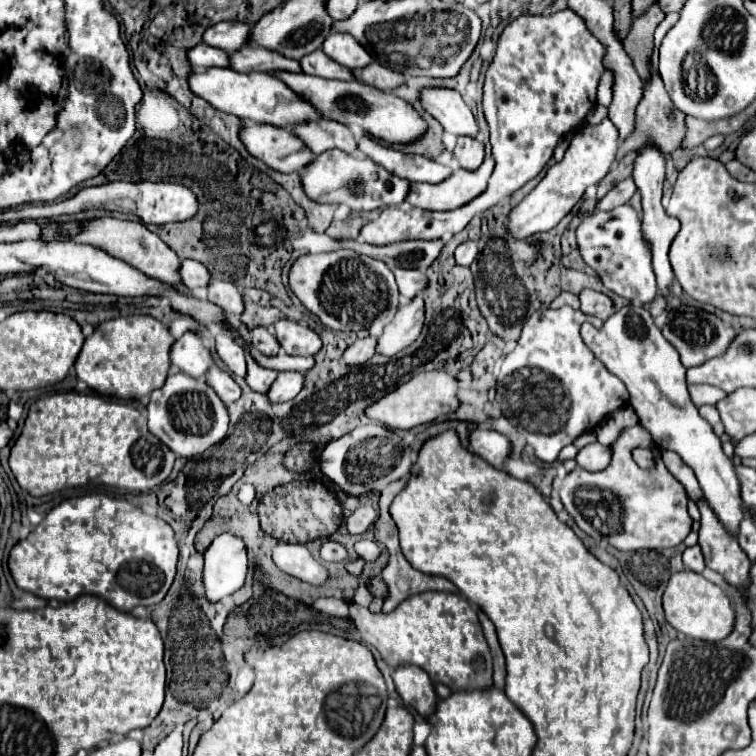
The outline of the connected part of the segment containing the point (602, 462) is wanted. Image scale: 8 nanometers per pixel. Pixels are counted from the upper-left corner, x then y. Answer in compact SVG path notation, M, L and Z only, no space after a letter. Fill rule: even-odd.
M591 443L579 451L577 463L587 471L603 471L603 467L611 463L611 447L605 447L601 443Z

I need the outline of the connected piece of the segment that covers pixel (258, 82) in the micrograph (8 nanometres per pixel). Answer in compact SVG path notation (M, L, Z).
M213 67L213 69L207 69L205 73L191 73L189 85L195 95L207 99L207 103L211 103L215 109L237 115L239 119L251 119L257 123L289 127L291 123L307 123L307 119L321 117L319 111L311 103L305 103L303 97L295 95L295 91L291 91L281 79L269 73L245 75L231 69Z

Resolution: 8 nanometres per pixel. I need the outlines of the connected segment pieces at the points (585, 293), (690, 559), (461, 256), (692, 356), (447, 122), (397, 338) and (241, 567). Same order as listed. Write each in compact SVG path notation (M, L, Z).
M583 289L579 293L579 299L581 299L581 311L583 313L595 315L595 317L599 317L603 321L611 317L611 311L615 311L613 301L605 293L595 291L595 289Z
M699 545L685 549L685 553L683 553L683 563L685 563L685 567L689 567L689 569L695 571L695 573L703 573L705 563L703 563L703 555L701 555Z
M465 241L465 243L461 243L461 245L455 249L455 259L457 259L459 265L469 267L469 265L475 261L477 253L479 253L477 243L473 243L473 241Z
M681 307L681 309L667 311L667 323L663 325L663 335L679 351L681 363L685 367L695 367L695 365L705 363L711 357L721 355L727 349L727 345L733 341L735 331L733 331L733 327L723 325L723 321L713 313L707 313L701 309L691 309L691 307Z
M423 89L421 91L421 103L425 111L429 111L447 133L453 133L457 137L477 137L479 127L471 113L471 109L465 105L463 97L453 89Z
M415 297L409 305L399 307L393 321L385 327L383 335L377 339L377 355L393 357L405 347L409 347L421 333L425 319L423 311L423 299Z
M223 533L205 551L203 587L207 601L217 603L239 591L247 577L247 553L239 537Z

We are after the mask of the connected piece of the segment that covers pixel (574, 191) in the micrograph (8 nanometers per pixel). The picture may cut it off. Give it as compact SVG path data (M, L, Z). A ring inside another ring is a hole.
M603 119L599 125L585 125L579 129L565 153L565 159L549 167L547 175L541 183L511 211L509 217L509 231L517 239L525 239L533 233L553 229L581 199L589 185L597 185L609 171L611 163L615 161L615 153L619 147L617 131L609 119Z

